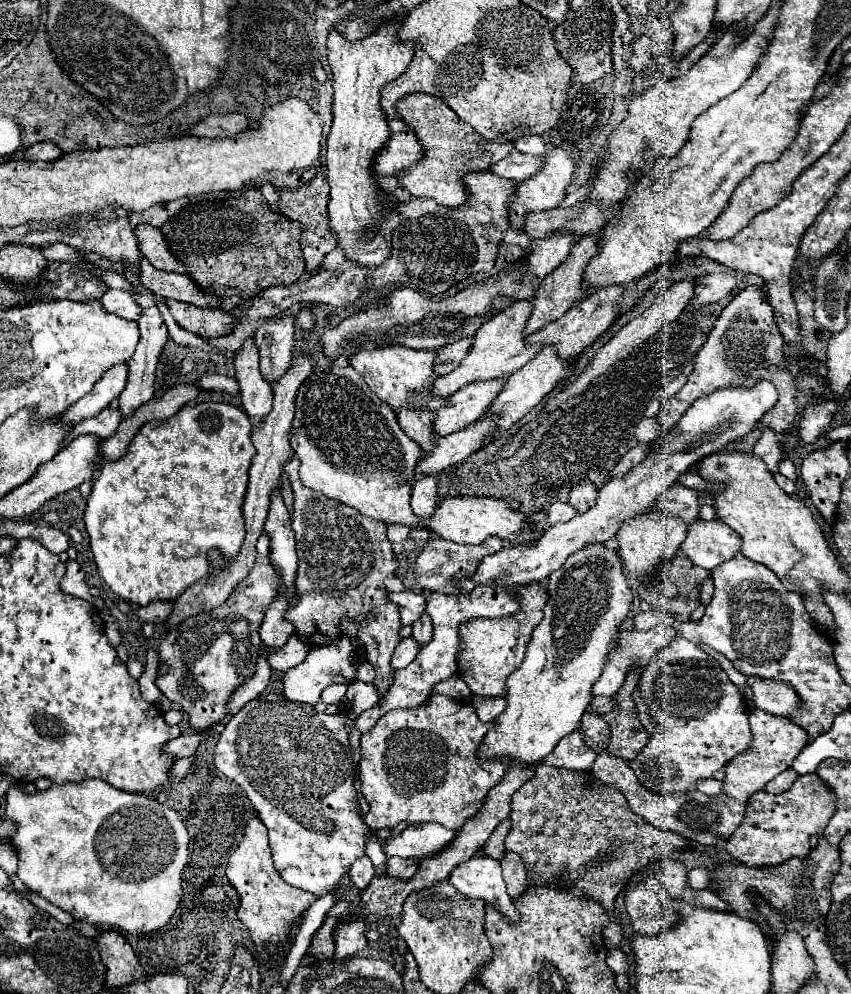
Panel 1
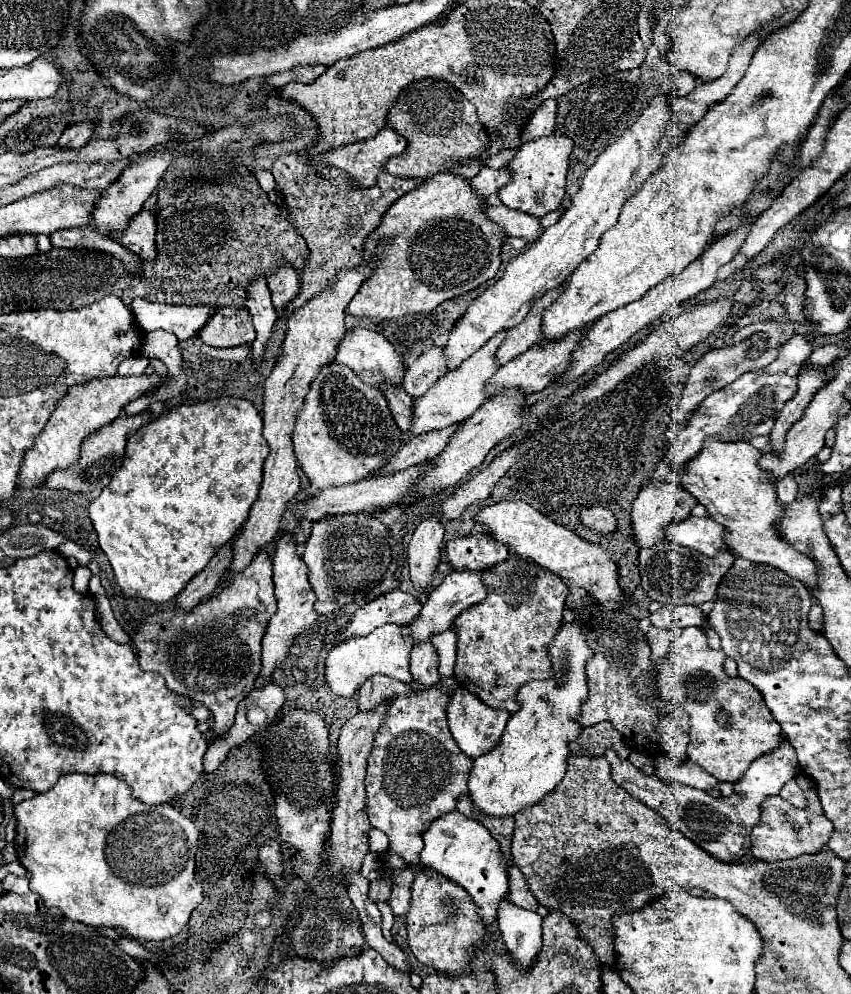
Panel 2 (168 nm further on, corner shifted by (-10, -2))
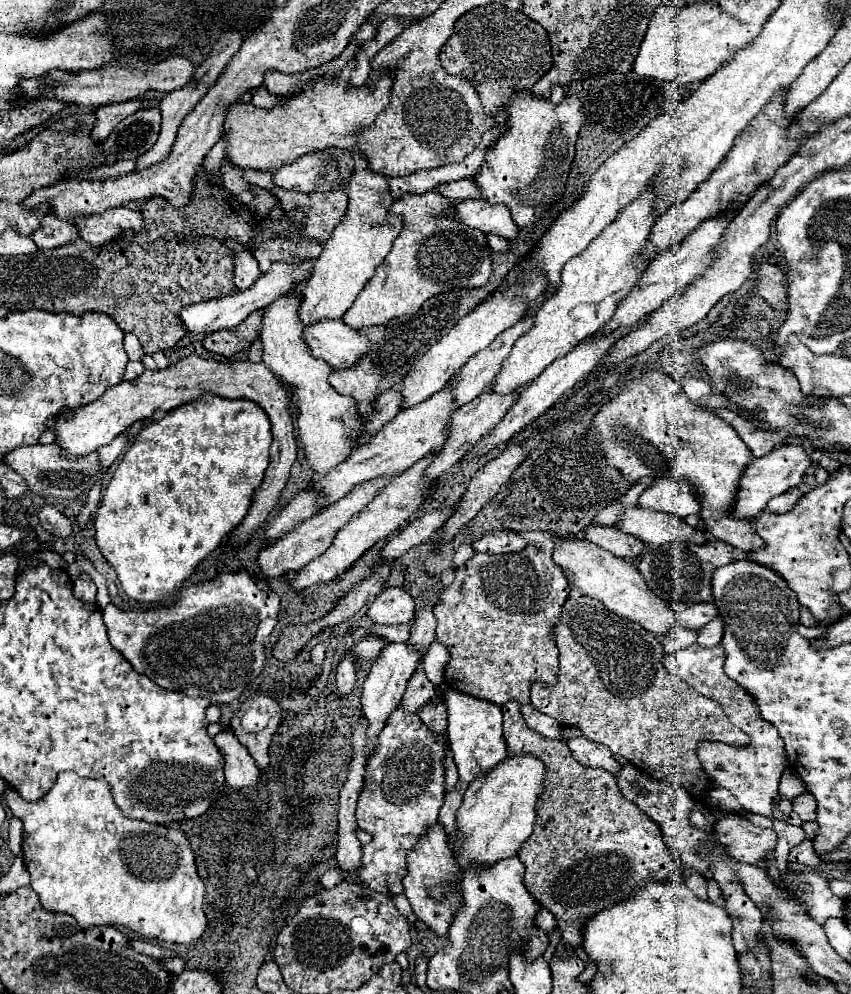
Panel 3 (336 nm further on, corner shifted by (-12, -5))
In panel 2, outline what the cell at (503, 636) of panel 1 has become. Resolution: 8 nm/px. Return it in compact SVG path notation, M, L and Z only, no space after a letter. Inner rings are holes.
M506 559L484 571L488 585L486 601L464 609L456 617L458 657L454 677L460 687L474 693L492 709L518 711L518 689L534 679L550 677L546 645L562 623L568 587L556 573L526 559Z

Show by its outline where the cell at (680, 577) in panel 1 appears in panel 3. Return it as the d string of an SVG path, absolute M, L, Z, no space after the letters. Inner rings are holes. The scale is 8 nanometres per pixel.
M710 540L706 544L664 544L648 550L638 564L638 570L650 590L668 602L710 602L712 590L710 580L716 568L734 562L734 548L720 540Z

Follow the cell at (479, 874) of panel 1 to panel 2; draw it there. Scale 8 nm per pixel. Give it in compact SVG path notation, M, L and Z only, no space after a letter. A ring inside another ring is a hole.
M504 899L498 907L498 927L506 951L520 969L528 969L542 947L542 917Z

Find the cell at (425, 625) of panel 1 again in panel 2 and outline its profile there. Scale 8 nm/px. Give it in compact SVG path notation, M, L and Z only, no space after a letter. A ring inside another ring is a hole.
M422 641L422 645L416 645L412 649L410 673L412 673L414 681L422 683L422 685L434 685L440 681L438 651L432 645L432 641Z

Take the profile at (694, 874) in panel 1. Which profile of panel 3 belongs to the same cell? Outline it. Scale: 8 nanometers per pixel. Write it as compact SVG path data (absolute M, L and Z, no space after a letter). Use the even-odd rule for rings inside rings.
M692 872L684 882L686 882L686 886L688 886L688 888L698 896L698 898L708 900L708 894L706 894L706 878L704 878L702 874Z

